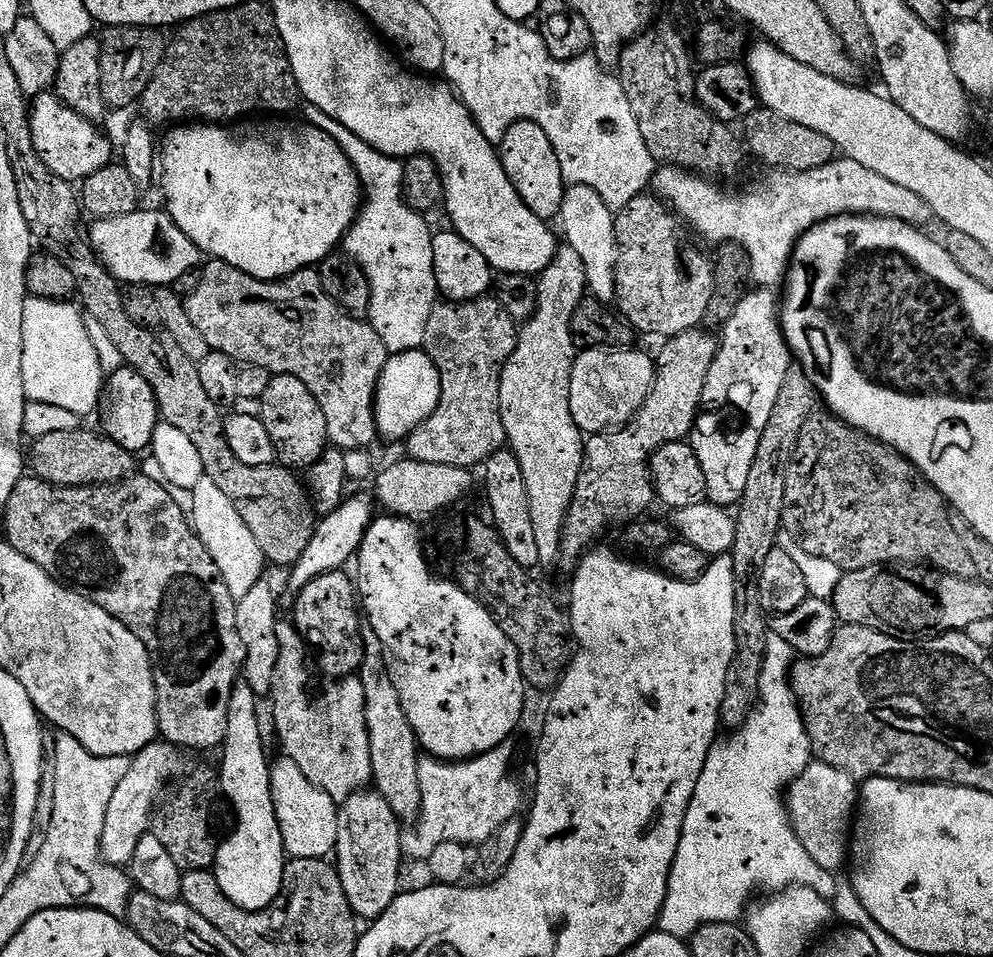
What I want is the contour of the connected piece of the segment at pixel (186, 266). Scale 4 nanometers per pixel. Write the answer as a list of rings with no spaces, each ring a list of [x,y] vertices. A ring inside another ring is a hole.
[[[137,210],[125,216],[105,220],[93,219],[90,224],[90,243],[96,257],[121,285],[146,284],[171,286],[182,274],[199,269],[202,253],[172,221],[167,211],[143,212]]]

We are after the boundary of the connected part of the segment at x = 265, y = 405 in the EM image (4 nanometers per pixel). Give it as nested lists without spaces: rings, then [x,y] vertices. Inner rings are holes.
[[[273,375],[266,386],[266,394],[259,398],[262,406],[261,422],[266,426],[270,439],[274,441],[277,461],[285,468],[307,470],[322,458],[322,454],[330,447],[326,430],[326,414],[322,414],[322,406],[318,406],[318,398],[306,390],[306,385],[293,376]]]

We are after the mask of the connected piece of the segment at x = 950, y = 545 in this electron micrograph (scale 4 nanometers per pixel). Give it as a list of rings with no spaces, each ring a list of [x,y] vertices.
[[[813,414],[806,424],[802,426],[797,449],[794,450],[794,456],[790,458],[785,480],[783,531],[789,532],[798,542],[798,546],[802,546],[802,550],[806,550],[806,554],[810,554],[814,558],[827,558],[830,562],[834,562],[834,566],[840,568],[841,573],[862,570],[866,566],[874,566],[875,564],[896,566],[899,565],[896,564],[899,560],[908,560],[904,562],[912,566],[927,566],[951,576],[975,577],[974,562],[970,562],[970,554],[966,550],[966,546],[962,546],[962,538],[958,538],[958,534],[954,530],[950,508],[944,499],[944,495],[898,450],[886,446],[881,440],[876,440],[872,436],[866,435],[862,430],[850,426],[845,420],[839,420],[839,418],[831,414],[823,415]]]

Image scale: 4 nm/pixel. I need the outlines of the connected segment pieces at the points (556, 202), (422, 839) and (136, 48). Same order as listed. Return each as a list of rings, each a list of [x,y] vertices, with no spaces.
[[[515,120],[506,130],[506,134],[498,146],[498,151],[502,166],[514,186],[514,190],[524,199],[526,206],[530,206],[532,213],[542,217],[545,222],[551,221],[551,216],[559,217],[566,185],[562,178],[562,166],[558,166],[558,154],[554,154],[554,146],[550,146],[550,138],[546,138],[546,130],[542,130],[542,126],[529,120]]]
[[[511,743],[499,744],[481,756],[453,762],[421,755],[418,780],[422,790],[420,814],[414,821],[412,833],[405,835],[402,848],[413,861],[427,861],[428,855],[442,842],[458,842],[469,846],[485,844],[506,822],[521,815],[524,796],[512,777]]]
[[[129,24],[108,26],[99,33],[100,69],[102,70],[102,98],[109,109],[128,108],[139,101],[148,88],[154,70],[164,57],[166,36],[163,31],[154,28],[139,28]]]

